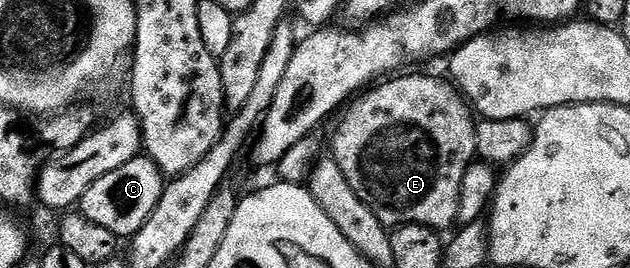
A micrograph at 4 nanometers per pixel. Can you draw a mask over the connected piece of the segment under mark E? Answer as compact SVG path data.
M402 76L367 88L341 114L342 122L334 133L332 158L343 171L349 187L382 225L427 225L429 229L445 231L458 221L460 183L464 183L464 171L476 160L476 117L466 98L449 80Z

